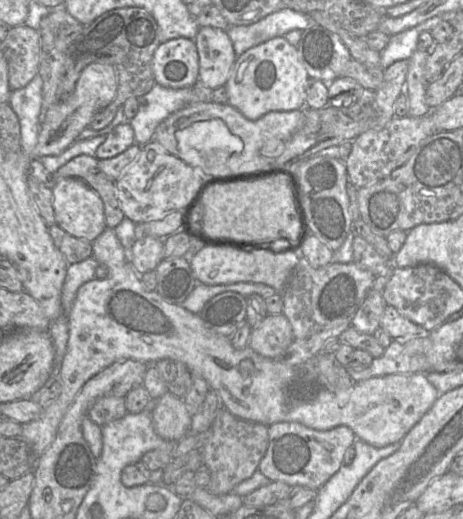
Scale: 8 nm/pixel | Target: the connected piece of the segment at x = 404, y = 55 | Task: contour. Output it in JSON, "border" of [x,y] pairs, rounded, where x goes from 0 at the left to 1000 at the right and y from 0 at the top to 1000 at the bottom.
{"border":[[[942,31],[909,46],[842,69],[836,89],[821,102],[821,131],[834,133],[855,118],[881,114],[901,96],[903,71],[911,62],[924,62],[948,46],[952,39]]]}

